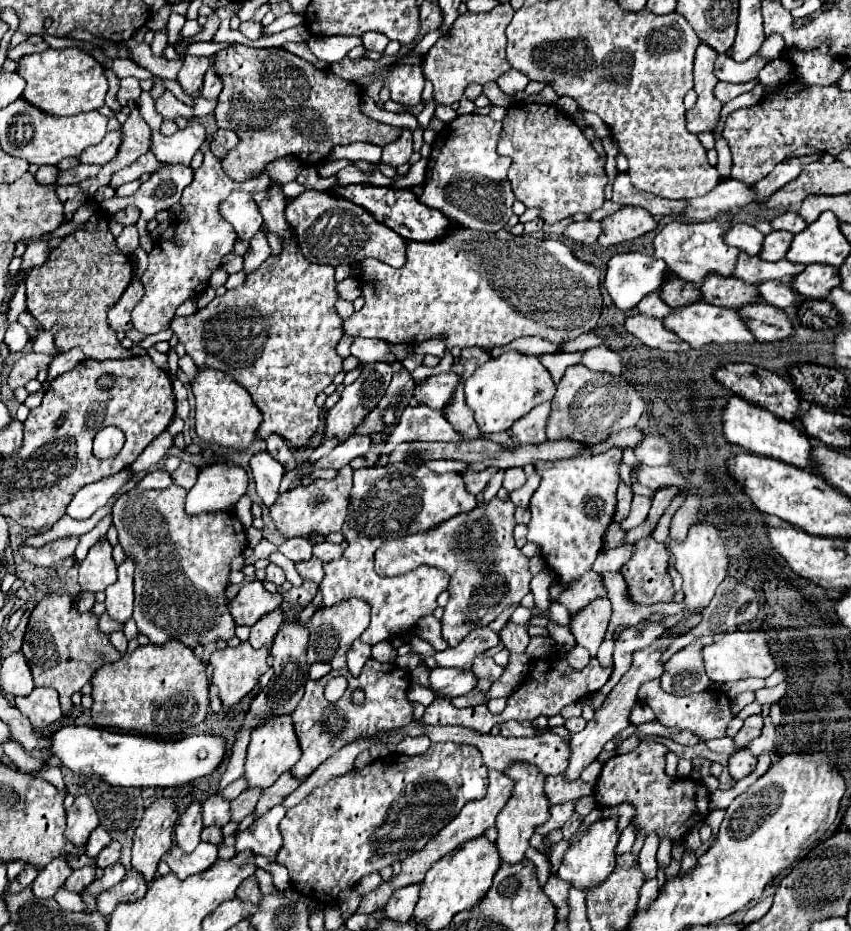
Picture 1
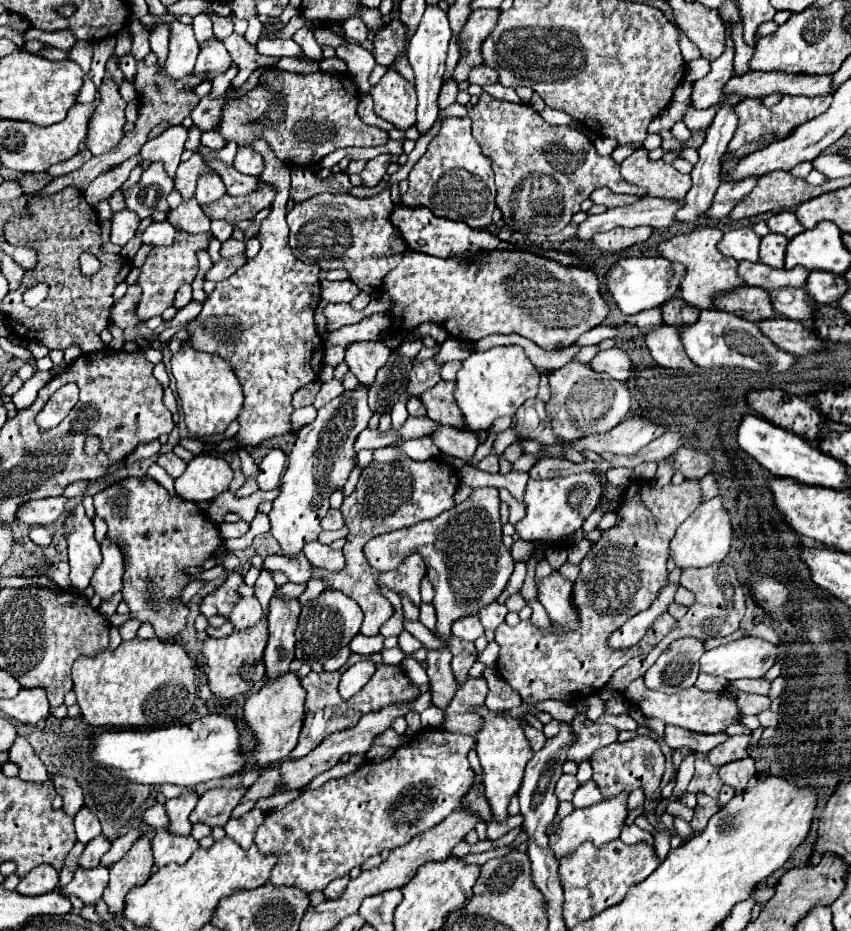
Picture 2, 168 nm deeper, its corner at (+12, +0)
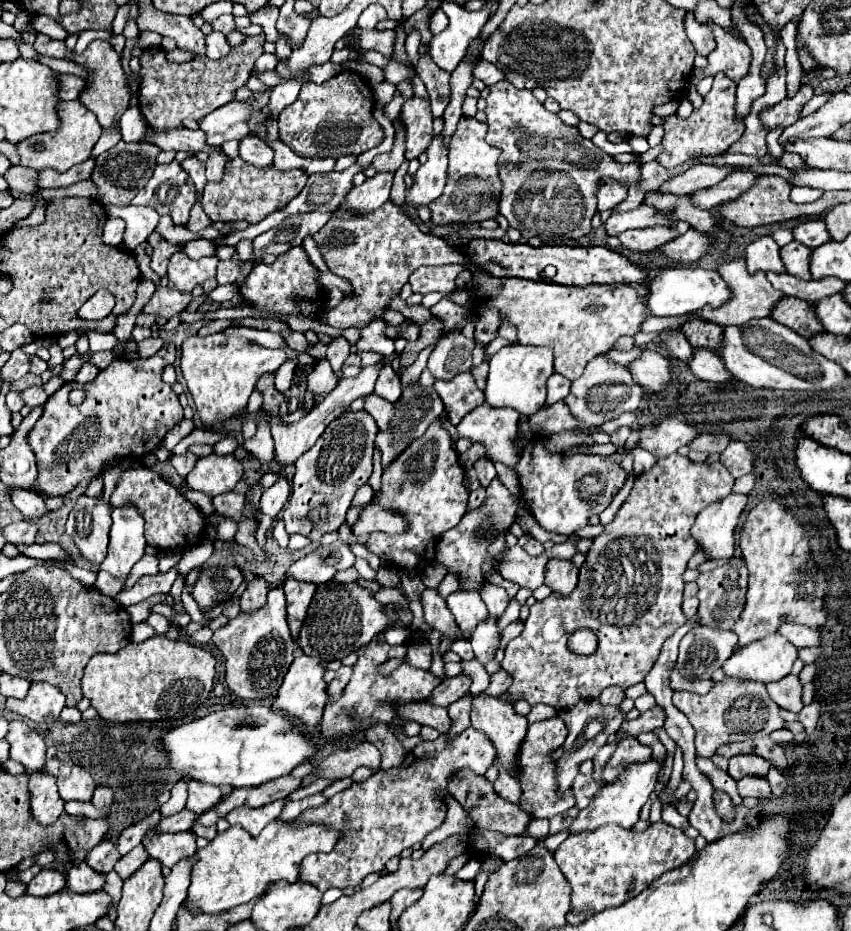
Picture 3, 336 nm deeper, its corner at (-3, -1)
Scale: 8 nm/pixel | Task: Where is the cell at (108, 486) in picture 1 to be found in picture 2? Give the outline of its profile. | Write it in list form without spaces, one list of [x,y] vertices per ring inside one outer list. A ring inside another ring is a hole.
[[[65,496],[45,498],[39,502],[27,502],[17,510],[17,518],[25,524],[47,526],[47,524],[57,522],[63,516],[67,502],[69,502],[69,498],[65,498]]]

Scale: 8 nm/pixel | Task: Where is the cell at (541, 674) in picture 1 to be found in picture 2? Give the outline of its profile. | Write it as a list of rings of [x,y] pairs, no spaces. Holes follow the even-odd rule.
[[[633,480],[621,498],[617,514],[623,518],[619,526],[609,528],[603,532],[603,536],[593,544],[589,554],[581,562],[581,574],[573,586],[573,598],[579,608],[581,616],[581,630],[565,630],[561,626],[555,626],[551,630],[539,630],[531,624],[531,620],[521,620],[517,626],[501,624],[495,632],[495,642],[501,646],[501,654],[497,660],[497,670],[509,686],[519,692],[521,700],[525,704],[535,704],[547,698],[563,700],[563,702],[581,702],[585,696],[599,692],[611,678],[611,674],[627,664],[631,658],[639,654],[649,654],[675,626],[675,618],[669,614],[663,614],[655,624],[647,630],[647,634],[627,650],[611,650],[605,640],[607,636],[617,630],[623,622],[627,622],[631,616],[635,616],[641,610],[647,610],[651,602],[659,596],[659,590],[667,584],[667,560],[669,560],[669,542],[677,530],[677,526],[699,506],[701,502],[701,490],[697,486],[697,480],[685,480],[679,486],[667,484],[661,490],[651,488],[649,480]]]

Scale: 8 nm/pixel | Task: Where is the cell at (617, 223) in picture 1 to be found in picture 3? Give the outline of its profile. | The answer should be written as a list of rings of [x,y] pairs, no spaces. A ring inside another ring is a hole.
[[[648,227],[648,229],[634,229],[634,231],[624,231],[618,235],[620,243],[630,249],[630,251],[656,251],[664,243],[672,241],[678,237],[678,231],[674,227]]]

